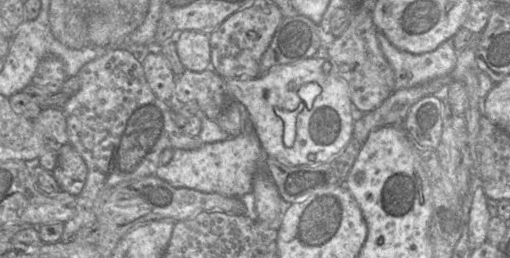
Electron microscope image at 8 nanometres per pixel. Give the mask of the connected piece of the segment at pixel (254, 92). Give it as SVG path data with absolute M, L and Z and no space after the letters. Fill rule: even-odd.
M324 53L271 68L265 74L259 74L250 79L224 78L225 89L232 99L242 104L250 118L253 129L259 139L266 157L273 157L279 162L292 166L310 166L325 163L338 155L353 138L354 119L352 116L352 102L349 96L348 84L338 74L335 62L327 60ZM306 83L317 83L321 93L315 98L311 109L306 107L296 118L296 137L292 147L287 148L283 144L283 121L276 115L274 109L280 108L286 111L294 111L301 104L298 90Z

